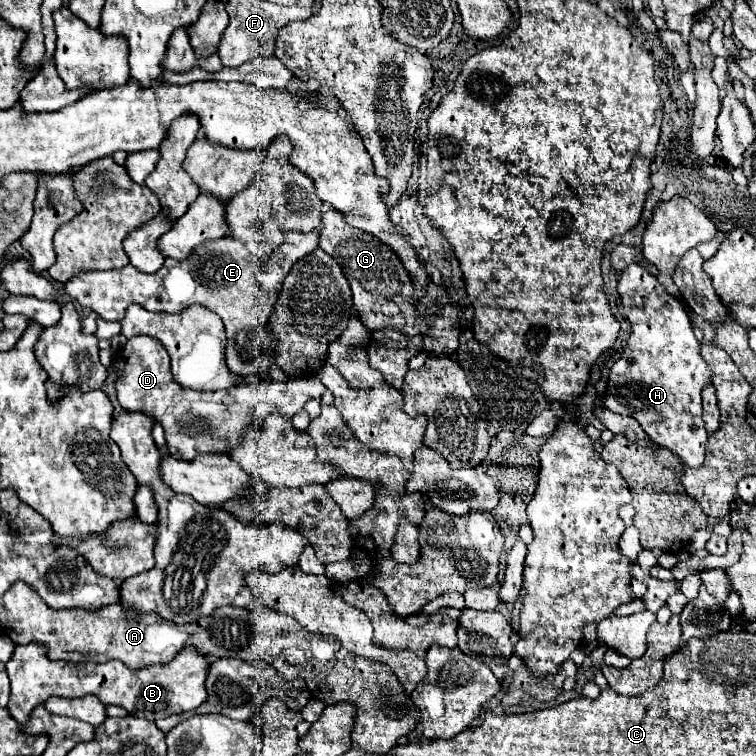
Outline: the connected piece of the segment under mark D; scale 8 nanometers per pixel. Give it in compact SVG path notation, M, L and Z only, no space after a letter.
M131 337L127 341L127 345L121 351L115 353L113 363L119 365L119 369L121 369L121 377L115 383L119 403L125 409L131 409L131 411L145 411L157 423L161 423L161 427L165 429L169 455L173 455L173 457L177 457L181 461L193 461L201 453L223 453L225 455L231 449L235 449L235 445L239 445L239 441L245 439L243 435L247 433L247 429L251 425L255 425L259 429L259 425L263 425L265 417L275 413L275 411L279 411L283 417L293 417L295 413L303 411L303 405L311 397L321 397L323 391L325 391L325 387L319 385L317 377L293 377L287 383L273 383L273 381L241 383L237 387L223 389L223 391L187 389L187 387L181 387L179 383L175 383L175 379L171 377L167 351L153 337Z

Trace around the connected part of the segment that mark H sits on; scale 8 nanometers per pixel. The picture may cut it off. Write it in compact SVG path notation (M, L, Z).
M629 265L621 273L619 295L627 311L627 321L631 323L631 335L621 357L611 367L609 381L607 381L607 395L603 397L603 405L613 413L631 415L633 419L637 419L637 423L641 425L641 429L647 433L647 437L653 443L673 449L673 453L687 467L699 467L705 459L705 443L707 443L707 431L701 419L701 391L705 385L711 383L711 369L701 355L701 343L693 335L689 315L685 307L679 305L679 301L675 301L675 297L671 297L663 289L657 277L645 271L641 265Z

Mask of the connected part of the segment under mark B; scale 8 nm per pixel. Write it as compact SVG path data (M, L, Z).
M17 645L11 661L7 663L7 673L11 679L11 699L9 699L9 711L17 723L27 723L33 709L47 701L49 697L85 697L95 695L105 705L121 705L129 711L129 715L145 717L149 721L155 721L157 717L169 717L183 711L197 709L207 699L205 679L209 673L209 659L201 655L193 647L183 647L175 659L171 659L165 665L149 665L143 669L129 669L121 661L109 661L109 663L69 663L69 661L53 661L47 657L45 645Z

